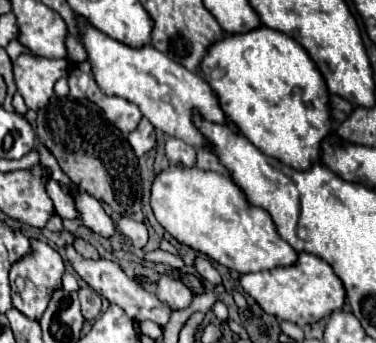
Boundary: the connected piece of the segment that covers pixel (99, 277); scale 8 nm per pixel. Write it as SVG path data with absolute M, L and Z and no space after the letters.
M68 246L68 248L66 248L66 258L68 258L68 262L72 264L72 268L76 270L76 274L78 274L90 288L94 288L94 290L96 290L102 298L106 298L108 302L118 304L132 320L152 320L152 322L156 322L156 324L160 324L160 326L164 326L164 324L168 322L172 310L170 310L164 302L160 302L154 292L148 292L148 290L140 288L132 278L128 278L128 276L124 274L124 270L120 268L118 262L110 262L110 260L104 260L104 258L100 258L100 260L86 260L86 258L82 258L82 256L74 250L74 246Z

